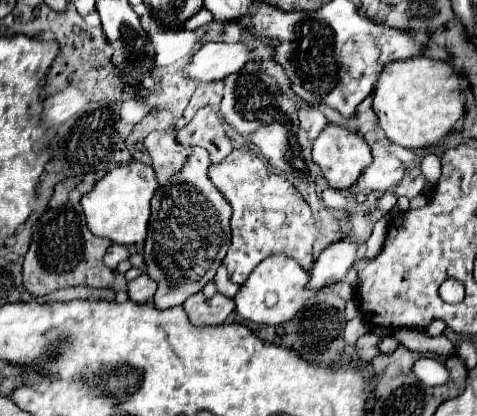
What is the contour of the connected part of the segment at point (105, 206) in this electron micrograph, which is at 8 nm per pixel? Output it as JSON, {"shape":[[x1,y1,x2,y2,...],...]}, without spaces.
{"shape":[[129,162,107,172,95,188,81,198,87,226,95,236,107,238,115,244,137,244,145,240,149,222,149,202,159,188,153,168,141,162]]}

